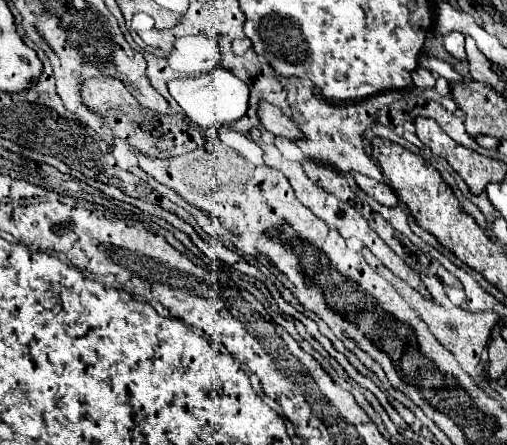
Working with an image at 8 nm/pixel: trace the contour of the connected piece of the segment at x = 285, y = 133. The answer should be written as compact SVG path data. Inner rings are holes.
M259 101L257 115L259 115L261 125L267 131L271 131L273 135L287 137L287 139L299 139L301 137L301 131L297 127L293 127L293 123L289 121L289 117L283 115L275 105L265 103L265 101Z

